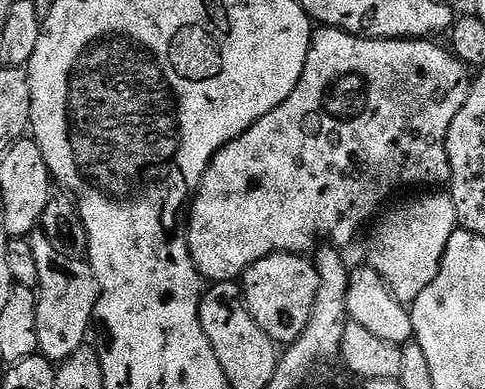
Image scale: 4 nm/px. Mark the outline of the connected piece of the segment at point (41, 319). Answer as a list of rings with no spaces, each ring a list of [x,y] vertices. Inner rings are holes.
[[[42,229],[31,232],[33,258],[37,261],[39,285],[37,301],[37,345],[38,354],[44,355],[50,363],[64,363],[77,349],[88,342],[87,330],[93,327],[95,303],[99,299],[99,280],[86,258],[67,259],[45,237]]]

